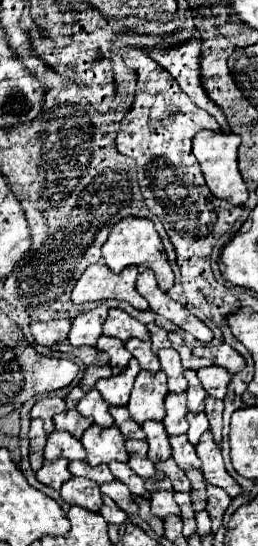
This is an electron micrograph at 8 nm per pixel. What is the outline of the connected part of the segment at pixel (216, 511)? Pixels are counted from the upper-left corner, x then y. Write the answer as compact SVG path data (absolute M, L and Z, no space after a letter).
M208 487L208 505L206 505L206 511L210 513L212 521L218 523L226 511L226 507L230 505L230 497L218 489L218 487Z

